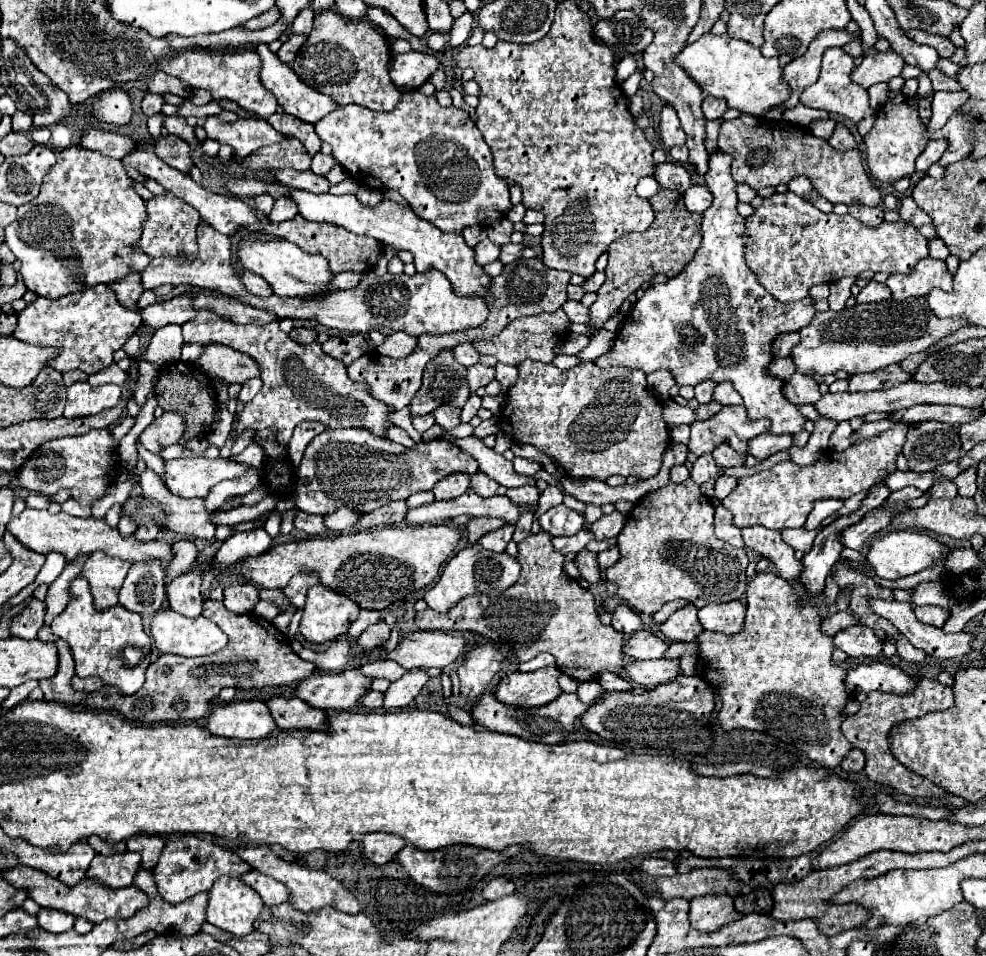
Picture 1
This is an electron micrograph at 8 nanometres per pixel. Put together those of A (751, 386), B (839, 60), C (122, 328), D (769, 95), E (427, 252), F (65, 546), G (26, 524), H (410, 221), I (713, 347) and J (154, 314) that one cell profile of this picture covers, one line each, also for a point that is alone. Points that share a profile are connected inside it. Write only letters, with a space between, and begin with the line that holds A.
A I
B
C
D
E H
F G
J

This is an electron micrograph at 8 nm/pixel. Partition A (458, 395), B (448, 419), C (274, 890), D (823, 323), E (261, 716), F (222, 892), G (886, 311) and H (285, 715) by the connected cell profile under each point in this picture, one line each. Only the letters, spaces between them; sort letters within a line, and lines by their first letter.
A
B
C
D G
E
F
H

